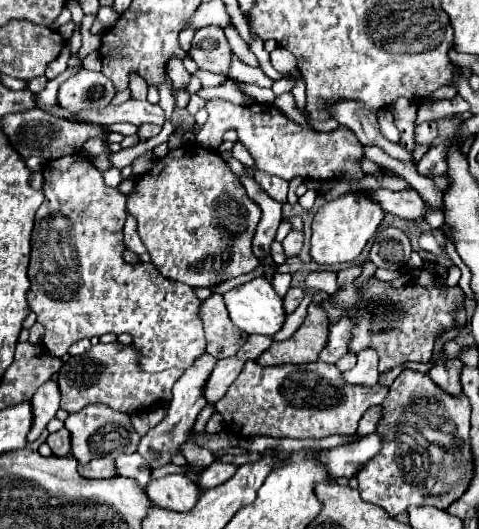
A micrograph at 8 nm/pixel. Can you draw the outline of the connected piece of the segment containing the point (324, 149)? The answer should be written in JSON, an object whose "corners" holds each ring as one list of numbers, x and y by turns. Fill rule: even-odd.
{"corners":[[209,100,205,110,209,112,207,122,196,135,196,142,203,148,219,148,221,136,233,128,239,134,241,144,251,152,257,170,279,176,283,180,291,180,293,176,313,178,313,180,329,180,329,178,361,178,363,170,359,168,359,160,363,158,363,146,349,132,349,128,339,126,337,130,323,134,315,130,305,130,293,124,283,112,279,112,271,104,251,104,251,106,235,106,229,100]]}

